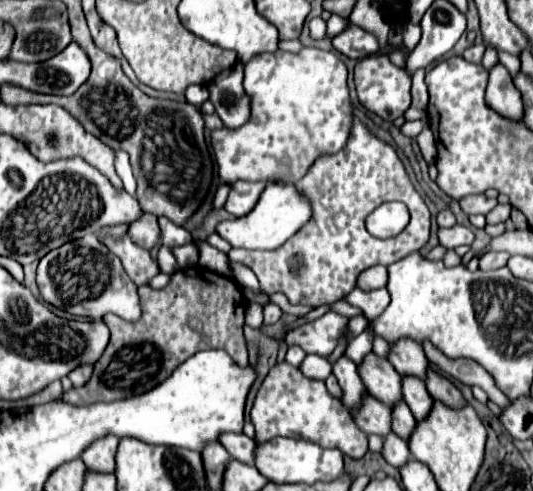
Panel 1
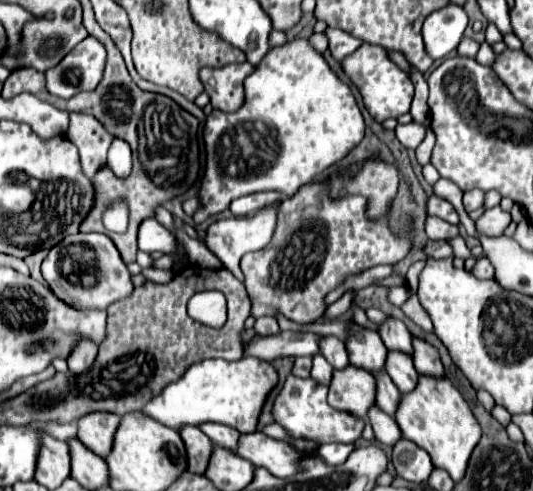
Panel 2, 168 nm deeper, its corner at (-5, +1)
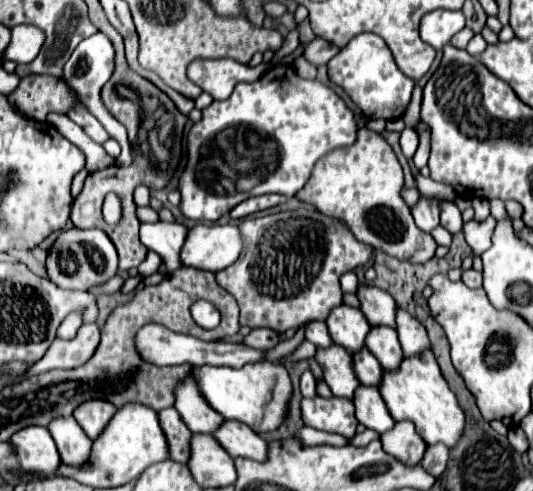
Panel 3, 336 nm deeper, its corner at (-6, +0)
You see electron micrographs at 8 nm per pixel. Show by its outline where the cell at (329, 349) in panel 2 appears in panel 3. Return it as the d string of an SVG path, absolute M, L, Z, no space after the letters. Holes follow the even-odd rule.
M310 320L304 324L304 336L306 336L306 340L310 340L316 346L330 346L332 344L326 324L318 322L318 320Z

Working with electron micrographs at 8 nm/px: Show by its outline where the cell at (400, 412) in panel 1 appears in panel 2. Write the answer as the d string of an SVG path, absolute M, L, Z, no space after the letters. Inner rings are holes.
M387 373L377 375L377 407L393 417L399 407L399 401L401 401L401 393L391 381L391 377Z

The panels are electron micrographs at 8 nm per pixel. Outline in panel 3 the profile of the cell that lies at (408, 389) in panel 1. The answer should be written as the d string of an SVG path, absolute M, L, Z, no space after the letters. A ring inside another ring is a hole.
M372 326L366 336L366 348L378 358L384 370L396 370L402 360L400 342L396 340L394 328Z

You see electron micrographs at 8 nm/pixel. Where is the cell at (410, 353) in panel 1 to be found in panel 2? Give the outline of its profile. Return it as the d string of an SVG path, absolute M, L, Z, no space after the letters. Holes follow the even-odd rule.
M389 319L383 325L379 325L379 335L389 351L401 351L407 355L413 355L413 335L399 319Z

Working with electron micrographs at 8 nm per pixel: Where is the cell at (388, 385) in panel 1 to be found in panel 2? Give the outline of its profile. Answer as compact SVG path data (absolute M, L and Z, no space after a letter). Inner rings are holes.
M359 325L351 327L351 337L347 339L347 353L351 355L351 365L377 375L385 369L387 347L383 345L377 331L361 331Z

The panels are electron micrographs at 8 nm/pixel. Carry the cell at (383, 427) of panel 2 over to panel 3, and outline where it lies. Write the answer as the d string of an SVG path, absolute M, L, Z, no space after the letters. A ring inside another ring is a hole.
M360 384L354 392L352 402L356 406L358 422L364 424L366 428L372 428L372 430L384 434L388 428L394 426L394 420L388 412L378 388L368 388L368 386Z

